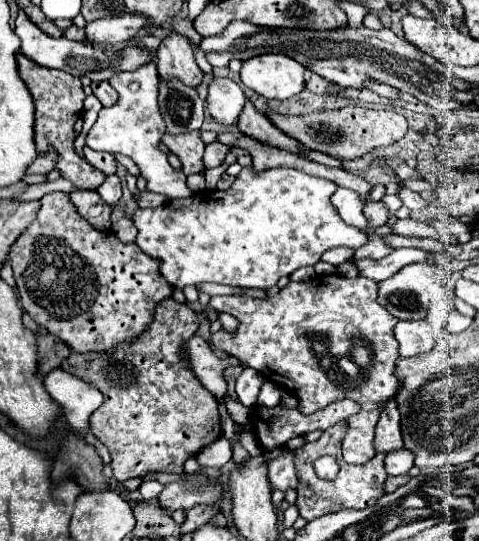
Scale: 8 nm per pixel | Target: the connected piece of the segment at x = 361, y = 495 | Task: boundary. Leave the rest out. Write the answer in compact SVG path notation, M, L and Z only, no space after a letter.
M337 423L335 427L327 429L317 441L313 443L305 443L303 447L295 449L295 469L297 469L297 479L299 479L299 487L297 487L297 507L301 517L305 517L307 521L313 521L317 517L341 511L341 509L365 509L377 503L377 499L383 497L385 493L385 479L387 473L383 469L383 455L375 455L371 461L363 463L363 465L349 465L345 461L341 461L341 471L337 475L335 481L321 481L319 477L313 477L313 461L317 457L323 455L331 455L335 459L343 459L341 457L341 439L343 439L343 423Z

